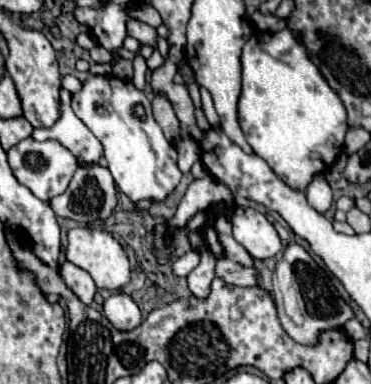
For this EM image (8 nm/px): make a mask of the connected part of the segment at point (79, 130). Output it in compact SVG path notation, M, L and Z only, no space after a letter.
M61 89L61 117L59 117L59 121L47 129L35 129L33 139L59 141L65 149L69 149L73 153L79 167L99 163L99 159L103 157L103 147L99 145L97 137L85 127L85 123L73 113L71 93L65 89Z

